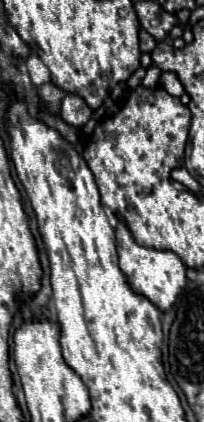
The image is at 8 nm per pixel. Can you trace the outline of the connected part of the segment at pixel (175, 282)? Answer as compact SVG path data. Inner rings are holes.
M118 219L116 225L116 241L118 241L118 257L120 257L120 269L126 273L130 285L140 295L148 297L160 311L166 311L172 307L172 303L178 299L180 291L186 285L186 267L180 261L180 257L172 251L158 251L142 247L134 241L130 229L126 227L124 219Z

